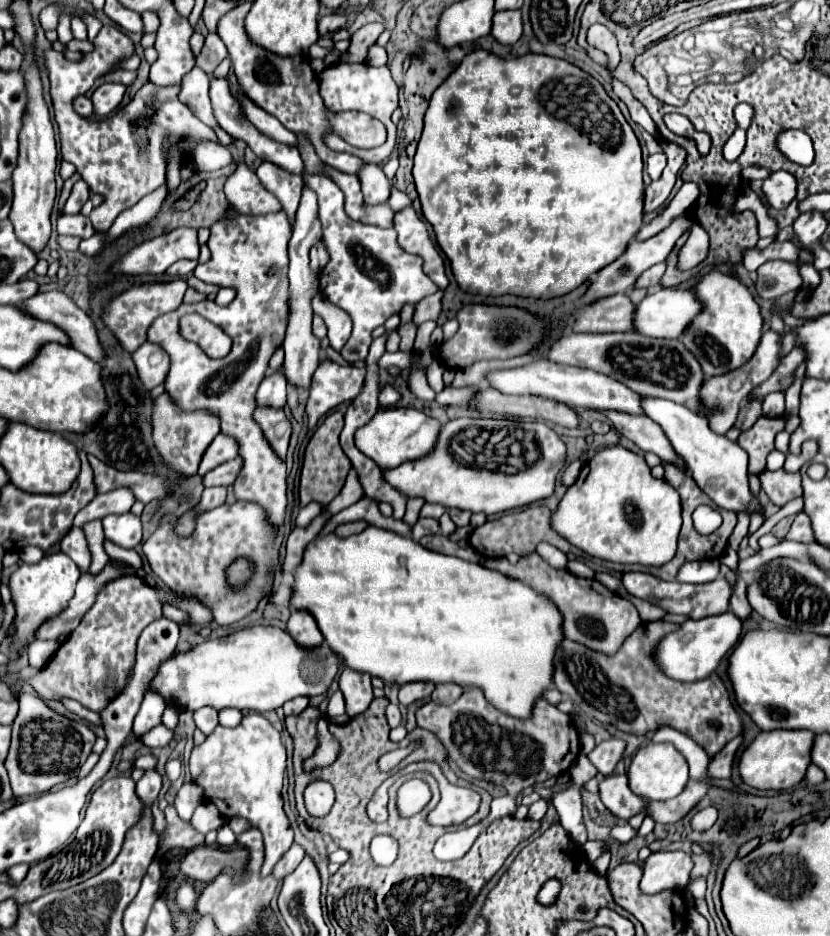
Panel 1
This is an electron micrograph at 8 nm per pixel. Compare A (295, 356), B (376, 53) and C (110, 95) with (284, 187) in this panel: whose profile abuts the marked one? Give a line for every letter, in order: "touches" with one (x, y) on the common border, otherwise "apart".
A: touches (298, 208)
B: apart
C: apart

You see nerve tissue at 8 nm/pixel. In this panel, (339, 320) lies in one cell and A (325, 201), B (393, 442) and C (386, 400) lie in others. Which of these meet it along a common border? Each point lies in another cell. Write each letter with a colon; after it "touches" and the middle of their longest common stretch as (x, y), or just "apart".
A: touches (344, 311)
B: apart
C: apart

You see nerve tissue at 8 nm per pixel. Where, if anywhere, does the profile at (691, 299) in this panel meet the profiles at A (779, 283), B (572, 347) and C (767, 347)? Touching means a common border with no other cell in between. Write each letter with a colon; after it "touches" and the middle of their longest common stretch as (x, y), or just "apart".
A: apart
B: touches (656, 337)
C: apart

